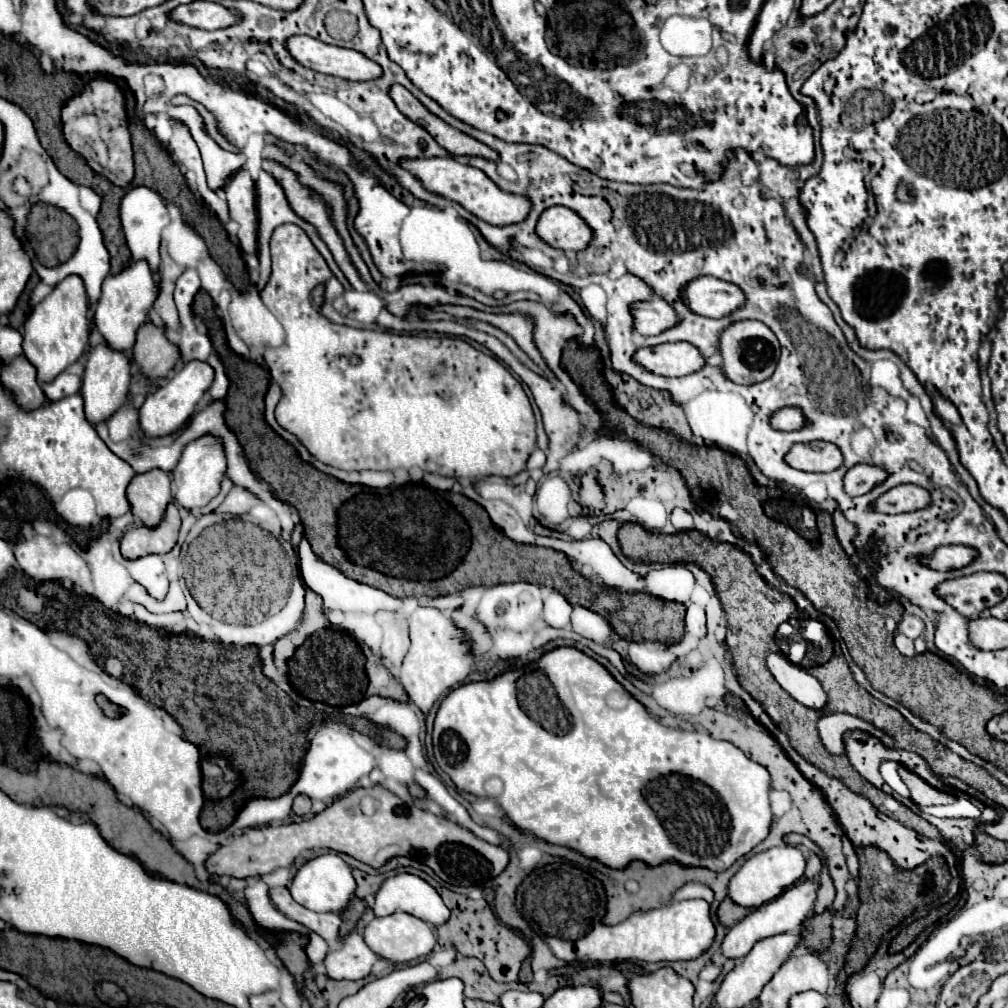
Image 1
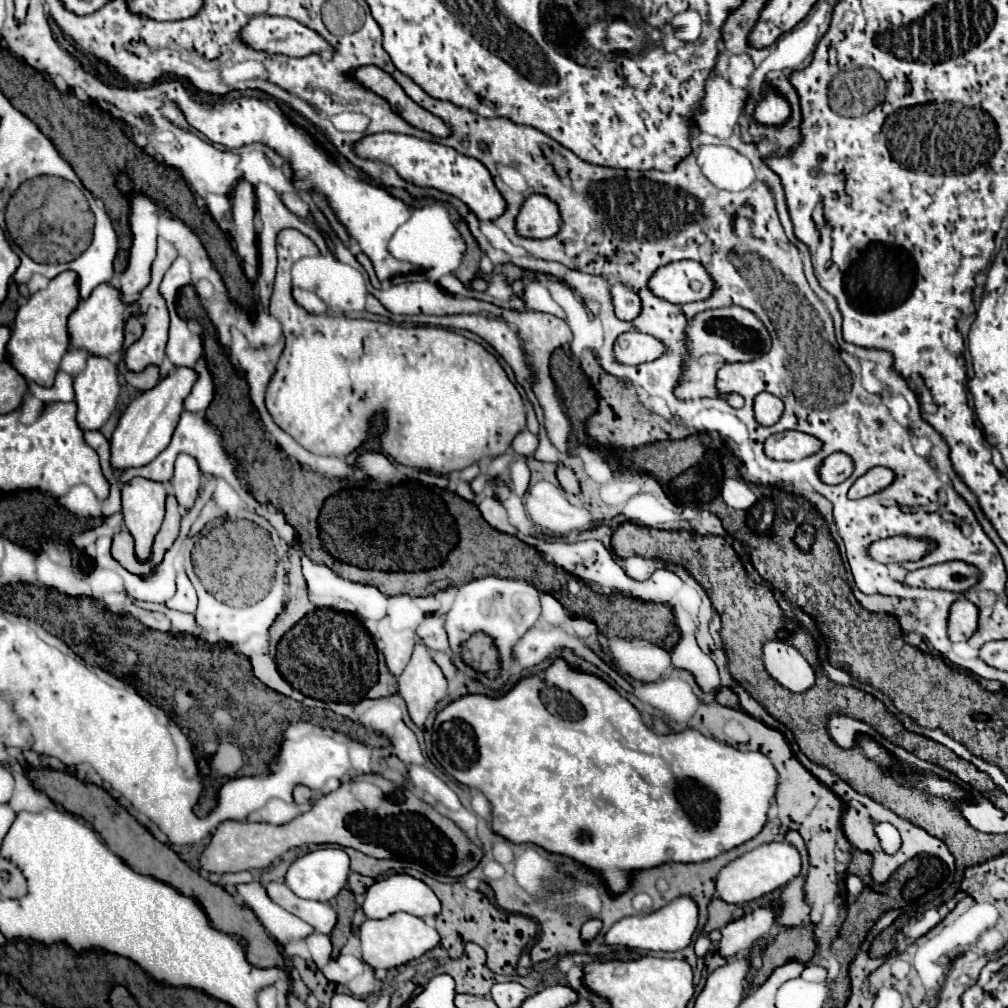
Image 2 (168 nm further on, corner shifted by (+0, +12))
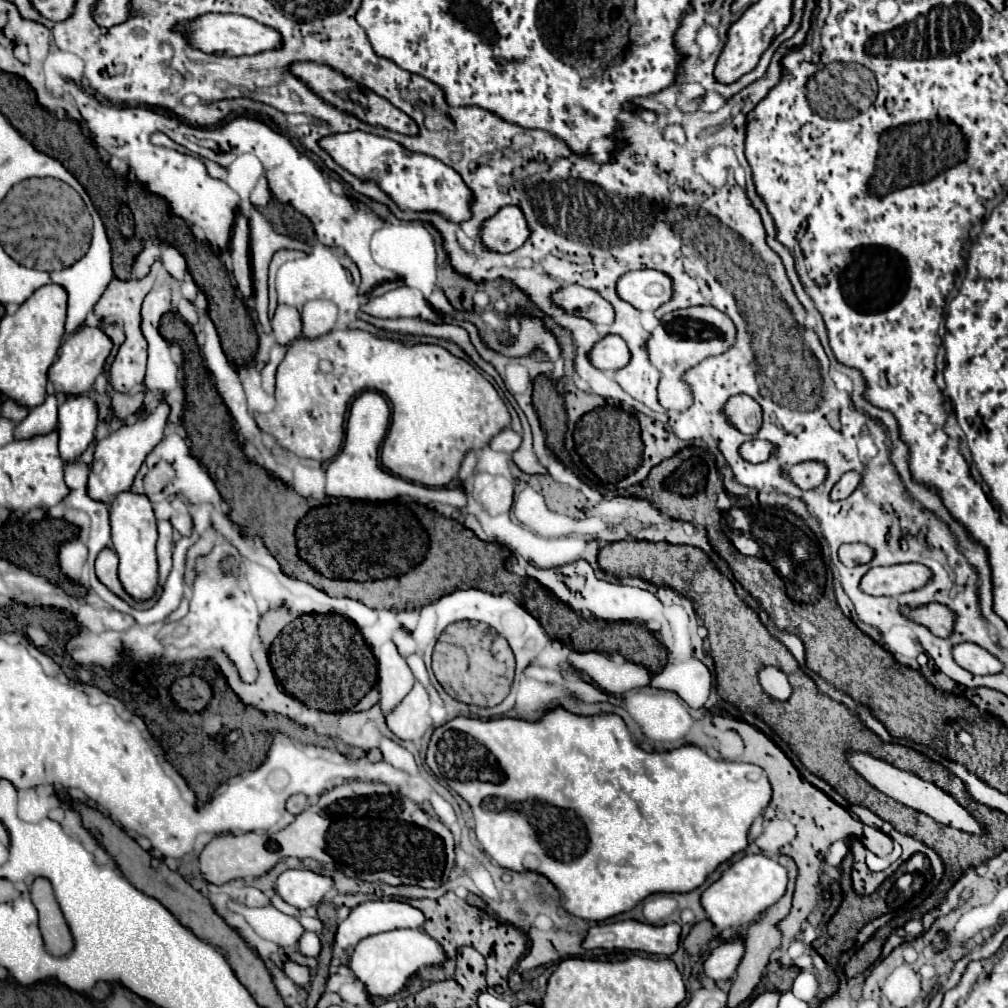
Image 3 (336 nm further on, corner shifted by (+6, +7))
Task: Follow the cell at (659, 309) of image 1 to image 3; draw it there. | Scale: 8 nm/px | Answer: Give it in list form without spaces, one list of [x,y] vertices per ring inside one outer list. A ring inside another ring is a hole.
[[[570,284],[562,290],[562,296],[558,296],[562,304],[566,304],[566,310],[578,316],[588,318],[594,324],[612,324],[614,322],[614,308],[608,300],[604,300],[596,290]]]

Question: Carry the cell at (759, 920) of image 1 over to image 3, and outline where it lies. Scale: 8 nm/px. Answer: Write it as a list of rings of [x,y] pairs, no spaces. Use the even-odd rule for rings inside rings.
[[[742,938],[726,940],[712,950],[708,960],[704,962],[704,972],[714,982],[732,978],[736,974],[742,956],[744,956],[744,940]]]

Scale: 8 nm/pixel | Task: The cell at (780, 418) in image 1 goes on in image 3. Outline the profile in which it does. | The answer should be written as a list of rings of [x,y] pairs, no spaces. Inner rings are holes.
[[[746,394],[732,396],[724,408],[728,420],[742,432],[754,436],[762,426],[762,408],[760,404]]]

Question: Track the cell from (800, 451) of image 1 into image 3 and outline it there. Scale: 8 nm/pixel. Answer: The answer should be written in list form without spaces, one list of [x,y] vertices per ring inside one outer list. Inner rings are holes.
[[[754,438],[754,440],[748,440],[746,444],[742,444],[742,458],[748,462],[754,462],[754,464],[770,460],[770,456],[774,456],[774,452],[776,452],[776,446],[768,440]]]

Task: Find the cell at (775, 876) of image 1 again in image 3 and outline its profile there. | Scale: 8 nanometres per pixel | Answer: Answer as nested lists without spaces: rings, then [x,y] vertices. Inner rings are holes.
[[[746,854],[734,862],[712,886],[702,894],[702,906],[716,926],[716,930],[726,930],[740,924],[750,924],[758,914],[762,914],[770,904],[774,904],[786,890],[788,874],[782,864],[764,854]]]

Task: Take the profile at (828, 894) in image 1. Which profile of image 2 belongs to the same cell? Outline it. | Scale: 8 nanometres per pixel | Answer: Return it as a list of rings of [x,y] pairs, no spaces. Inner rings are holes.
[[[802,865],[802,871],[796,879],[792,879],[780,893],[778,897],[778,907],[780,907],[780,913],[776,917],[776,923],[784,925],[784,927],[798,927],[798,925],[804,925],[808,923],[808,913],[810,913],[810,907],[808,903],[804,901],[804,879],[806,879],[806,873],[808,873],[808,865]]]

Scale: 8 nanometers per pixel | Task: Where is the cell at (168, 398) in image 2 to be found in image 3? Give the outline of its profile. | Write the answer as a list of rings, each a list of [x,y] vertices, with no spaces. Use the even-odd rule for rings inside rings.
[[[160,400],[160,404],[150,414],[136,420],[132,426],[120,426],[116,432],[96,442],[94,462],[92,462],[90,476],[88,476],[88,494],[94,500],[108,502],[112,494],[120,494],[132,486],[134,476],[140,470],[142,462],[154,450],[154,446],[162,440],[168,416],[170,416],[170,406],[166,400]]]

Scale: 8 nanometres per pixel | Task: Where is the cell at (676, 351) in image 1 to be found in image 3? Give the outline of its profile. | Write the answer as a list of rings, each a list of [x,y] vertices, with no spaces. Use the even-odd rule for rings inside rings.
[[[606,336],[592,348],[590,360],[596,368],[614,372],[630,362],[630,350],[620,336]]]

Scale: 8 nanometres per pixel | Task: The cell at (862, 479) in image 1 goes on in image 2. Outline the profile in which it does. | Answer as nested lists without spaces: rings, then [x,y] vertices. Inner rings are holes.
[[[832,453],[824,459],[824,463],[820,463],[818,467],[818,475],[824,483],[828,485],[836,485],[836,483],[842,483],[850,477],[852,473],[852,459],[844,453]]]

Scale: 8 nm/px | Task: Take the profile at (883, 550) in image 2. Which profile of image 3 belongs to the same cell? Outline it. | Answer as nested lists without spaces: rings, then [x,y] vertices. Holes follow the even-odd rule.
[[[842,544],[842,548],[838,550],[840,562],[846,566],[860,566],[860,564],[868,564],[874,558],[874,550],[866,544]]]

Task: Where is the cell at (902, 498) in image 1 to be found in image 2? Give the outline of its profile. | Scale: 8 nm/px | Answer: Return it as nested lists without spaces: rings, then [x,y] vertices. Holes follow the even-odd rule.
[[[872,467],[852,483],[852,487],[848,489],[848,499],[862,499],[866,495],[872,495],[888,487],[892,481],[894,473],[888,471],[888,467]]]

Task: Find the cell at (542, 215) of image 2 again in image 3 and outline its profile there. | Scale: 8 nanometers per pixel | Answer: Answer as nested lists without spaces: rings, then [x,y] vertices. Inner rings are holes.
[[[518,206],[502,208],[482,226],[484,246],[496,252],[512,252],[520,248],[530,238],[530,234],[532,230],[526,222],[522,208]]]

